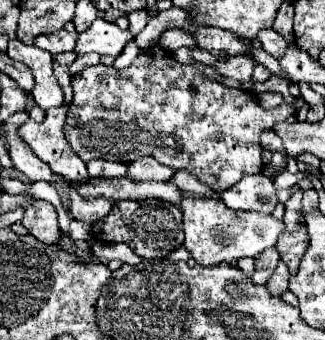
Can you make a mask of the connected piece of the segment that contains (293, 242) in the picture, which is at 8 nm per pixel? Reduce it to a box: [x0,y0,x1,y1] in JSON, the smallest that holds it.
[277,191,307,275]

